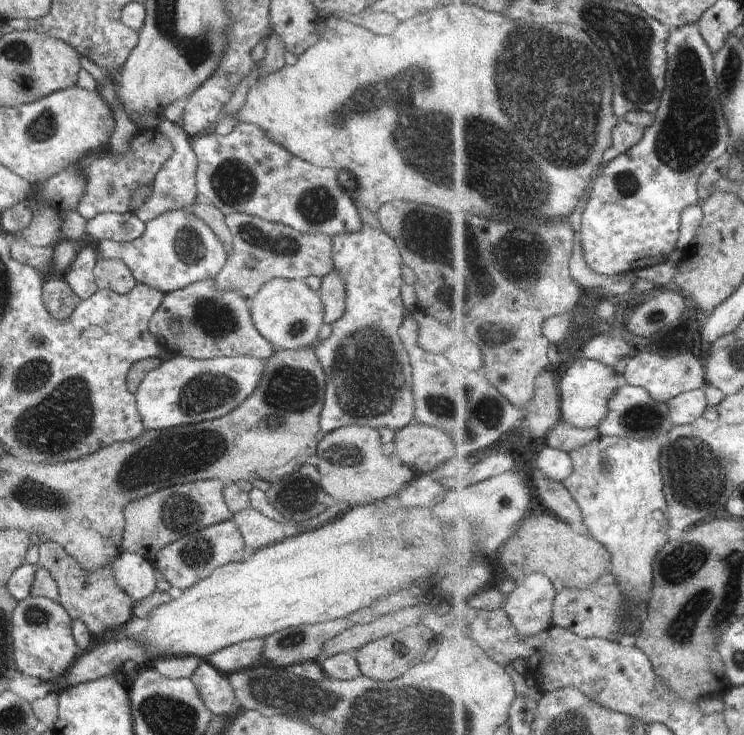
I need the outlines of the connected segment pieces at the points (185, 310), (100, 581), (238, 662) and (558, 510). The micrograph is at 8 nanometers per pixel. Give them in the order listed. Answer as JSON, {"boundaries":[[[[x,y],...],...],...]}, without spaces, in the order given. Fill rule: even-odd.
{"boundaries":[[[[215,279],[198,281],[166,293],[149,322],[149,331],[164,351],[193,359],[249,356],[270,358],[276,349],[254,326],[246,300],[234,291],[216,288]]],[[[49,540],[36,545],[39,552],[36,565],[44,567],[56,581],[59,590],[58,602],[68,609],[67,613],[72,620],[80,620],[94,636],[98,636],[126,624],[132,618],[134,601],[118,586],[112,564],[89,571],[83,569],[57,542]]],[[[262,637],[242,641],[209,654],[204,660],[212,664],[216,670],[229,675],[260,663],[266,641]]],[[[540,469],[534,470],[533,474],[545,507],[567,523],[585,522],[580,503],[563,482],[547,477]]]]}

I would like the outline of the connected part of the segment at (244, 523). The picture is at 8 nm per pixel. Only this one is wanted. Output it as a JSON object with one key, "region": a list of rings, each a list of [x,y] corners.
{"region":[[[250,506],[242,512],[233,513],[232,522],[240,531],[245,545],[254,551],[283,541],[288,534],[283,524],[260,514]]]}

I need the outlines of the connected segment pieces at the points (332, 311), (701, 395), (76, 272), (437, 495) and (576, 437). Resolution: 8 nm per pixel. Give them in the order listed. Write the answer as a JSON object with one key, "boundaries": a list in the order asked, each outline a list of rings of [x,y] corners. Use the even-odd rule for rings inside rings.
{"boundaries":[[[[336,271],[322,278],[321,287],[317,290],[324,307],[324,323],[336,322],[345,311],[344,281]]],[[[704,389],[686,391],[668,402],[676,425],[687,425],[704,417],[708,410],[708,400]]],[[[91,247],[78,248],[69,269],[62,274],[68,286],[81,300],[88,300],[99,288],[94,280],[96,250]]],[[[419,474],[408,485],[399,490],[402,506],[426,506],[432,508],[444,500],[448,490],[434,479],[431,474]]],[[[560,421],[544,439],[544,443],[571,453],[582,448],[594,434],[596,434],[596,429],[583,429],[568,421]]]]}

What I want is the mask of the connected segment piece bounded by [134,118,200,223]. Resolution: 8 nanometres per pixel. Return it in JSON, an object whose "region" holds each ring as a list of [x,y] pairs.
{"region":[[[166,118],[160,120],[156,129],[164,133],[170,139],[170,142],[173,142],[174,152],[155,176],[149,197],[146,197],[145,201],[134,212],[143,223],[147,223],[168,211],[182,209],[183,211],[192,212],[192,207],[195,205],[197,197],[200,196],[195,185],[197,158],[187,134],[176,123]]]}

